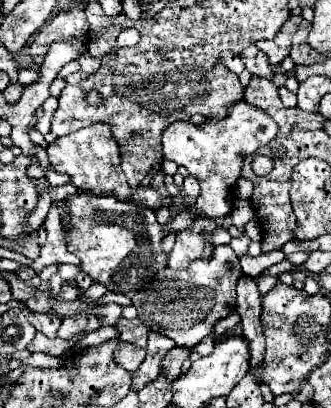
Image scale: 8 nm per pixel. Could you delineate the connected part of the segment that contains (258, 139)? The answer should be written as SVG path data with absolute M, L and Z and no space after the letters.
M245 100L235 102L227 108L227 116L217 120L209 118L205 124L191 122L173 122L162 135L162 152L167 160L185 166L191 176L201 184L201 194L195 202L197 210L207 216L221 220L231 212L233 206L233 188L241 176L241 166L245 156L267 146L277 136L277 124L263 110L247 104Z

